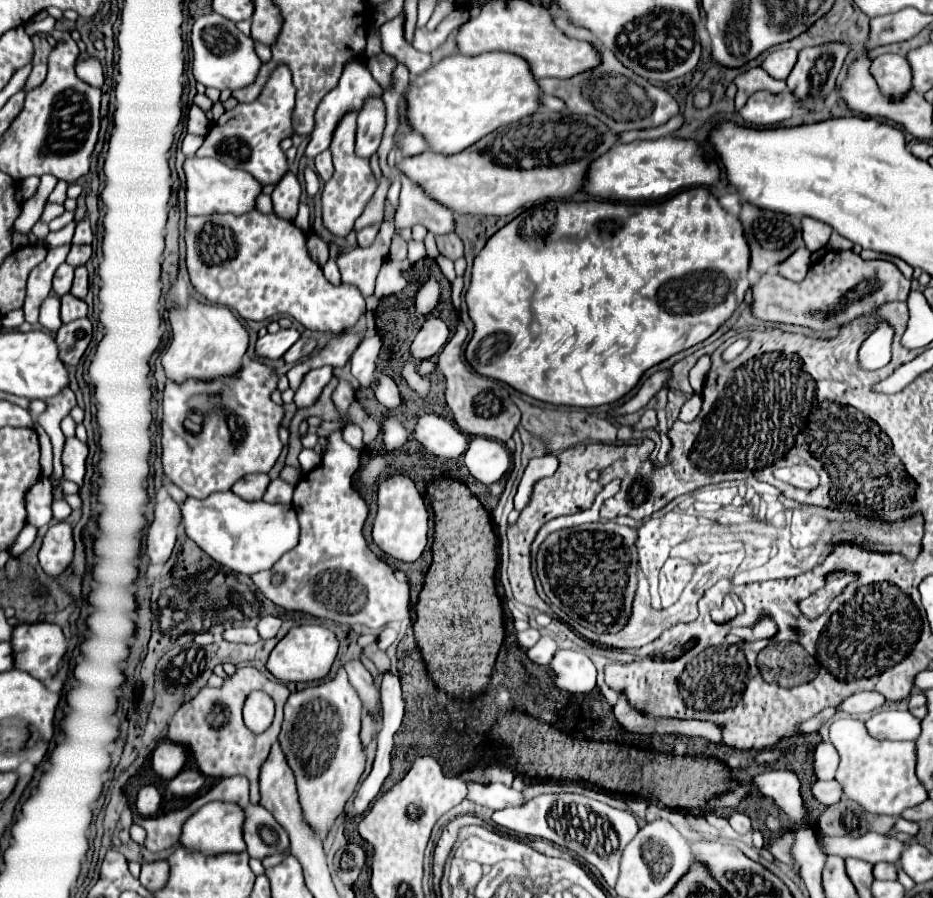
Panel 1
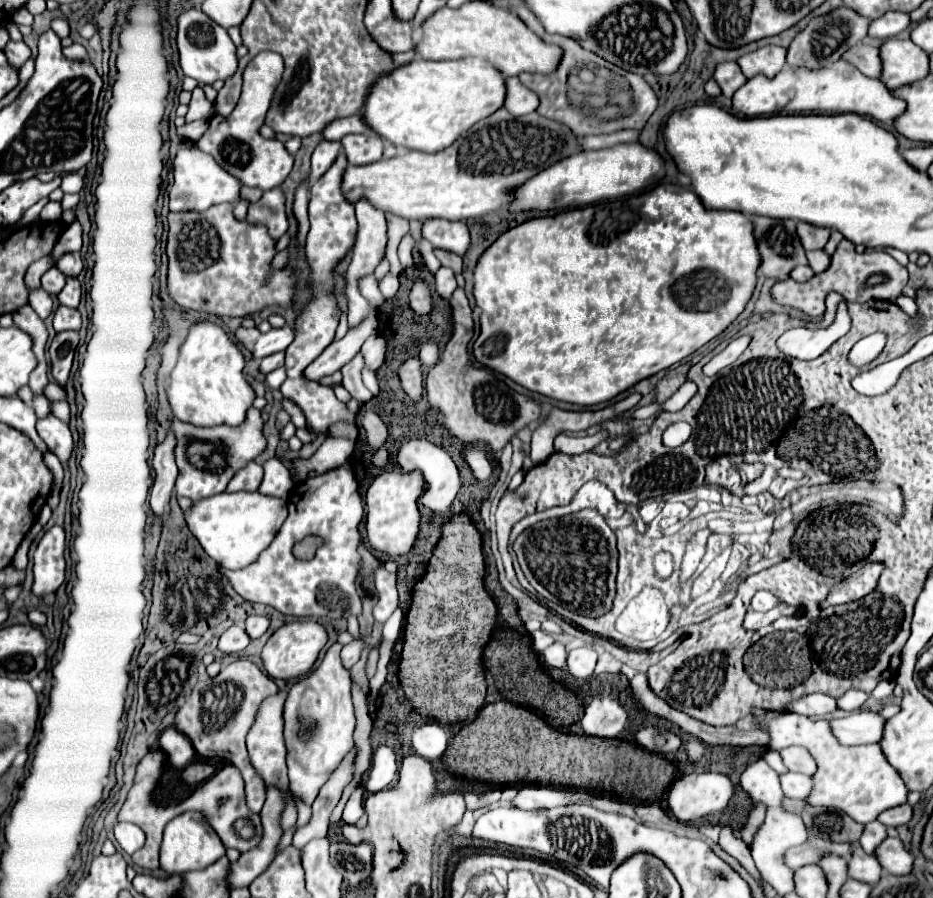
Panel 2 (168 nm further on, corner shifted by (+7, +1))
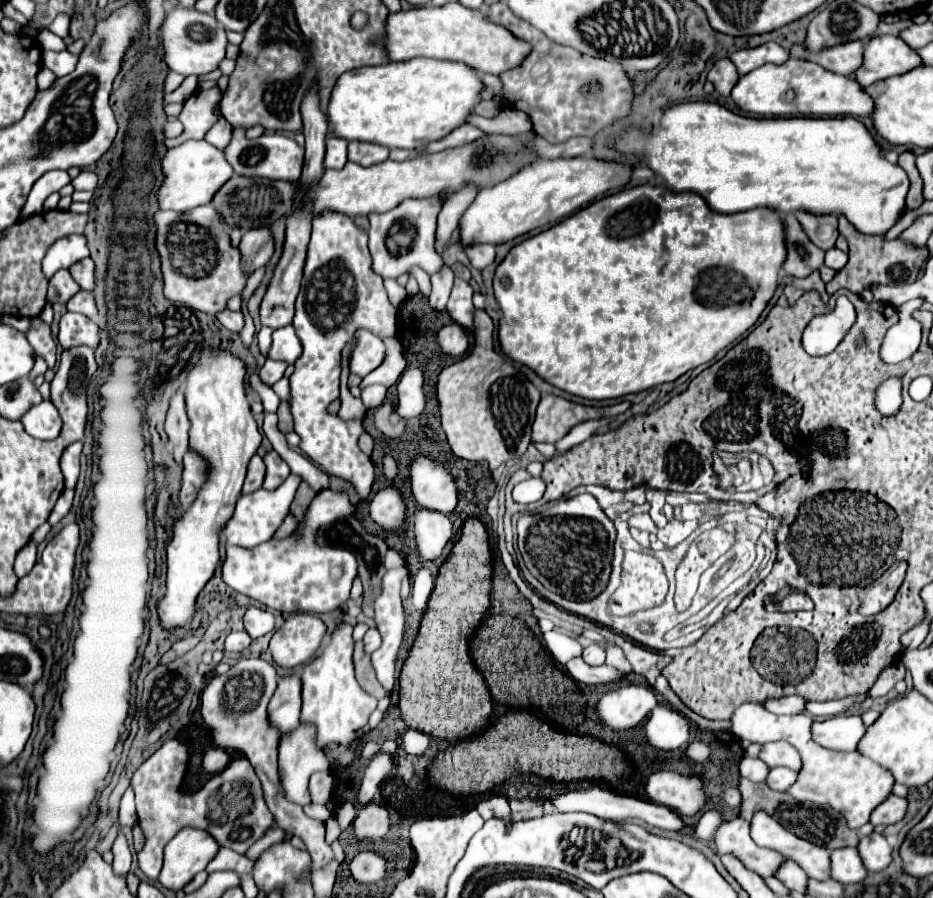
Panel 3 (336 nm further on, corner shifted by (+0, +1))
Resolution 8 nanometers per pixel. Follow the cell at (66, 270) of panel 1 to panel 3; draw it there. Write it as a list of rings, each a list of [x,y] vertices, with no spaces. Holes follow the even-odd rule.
[[[57,270],[53,278],[49,280],[49,292],[47,298],[51,304],[65,304],[71,296],[79,292],[77,282],[71,278],[69,270]]]

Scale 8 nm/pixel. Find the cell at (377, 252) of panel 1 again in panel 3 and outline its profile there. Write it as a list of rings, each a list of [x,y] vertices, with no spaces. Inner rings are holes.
[[[359,330],[355,338],[357,338],[357,346],[351,354],[351,372],[359,376],[367,376],[385,360],[385,344],[369,330]]]

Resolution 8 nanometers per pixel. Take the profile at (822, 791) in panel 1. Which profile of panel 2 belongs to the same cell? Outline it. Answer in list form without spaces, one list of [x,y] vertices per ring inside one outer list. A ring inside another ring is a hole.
[[[788,772],[788,774],[780,776],[780,782],[782,782],[784,796],[798,798],[798,800],[806,800],[812,794],[812,788],[814,788],[810,776],[794,774],[794,772]]]

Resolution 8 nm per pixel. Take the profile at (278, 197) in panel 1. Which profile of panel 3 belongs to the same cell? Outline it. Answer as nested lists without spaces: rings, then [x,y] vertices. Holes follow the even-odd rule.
[[[269,228],[249,230],[249,234],[241,238],[239,252],[241,252],[241,268],[245,270],[247,276],[251,276],[257,268],[265,266],[273,254],[273,236]]]

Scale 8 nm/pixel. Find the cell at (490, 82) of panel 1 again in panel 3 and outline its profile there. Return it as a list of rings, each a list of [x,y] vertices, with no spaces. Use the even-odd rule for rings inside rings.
[[[429,58],[355,68],[339,76],[325,116],[335,136],[349,142],[359,140],[409,150],[427,146],[465,124],[467,114],[479,102],[477,94],[483,88],[479,76],[481,72],[469,70],[461,62]]]

